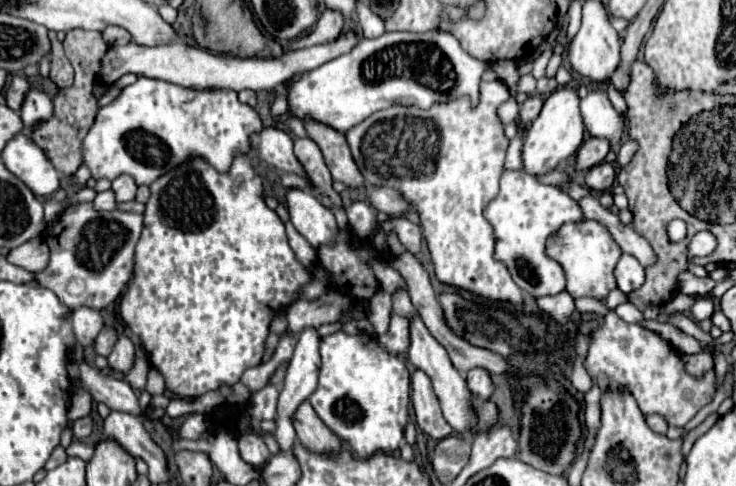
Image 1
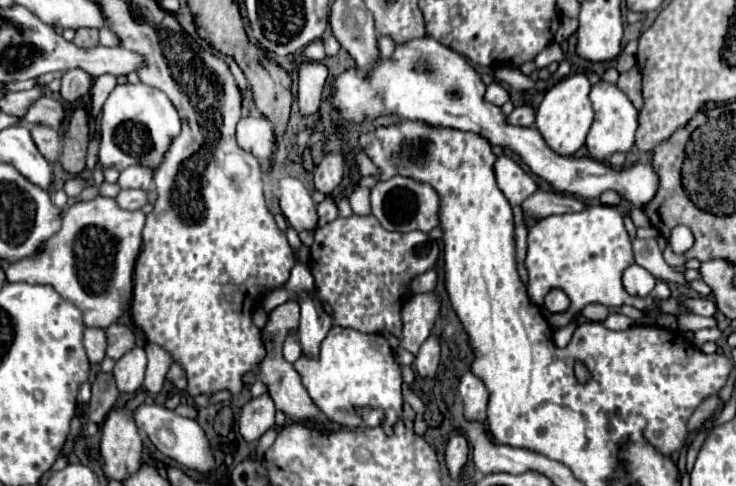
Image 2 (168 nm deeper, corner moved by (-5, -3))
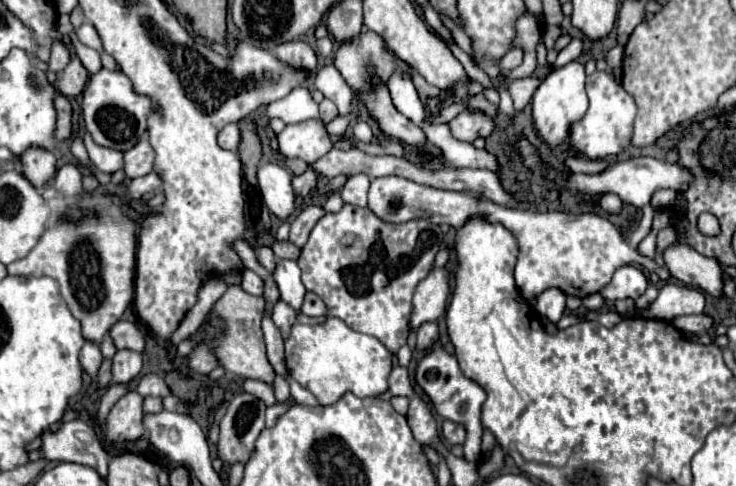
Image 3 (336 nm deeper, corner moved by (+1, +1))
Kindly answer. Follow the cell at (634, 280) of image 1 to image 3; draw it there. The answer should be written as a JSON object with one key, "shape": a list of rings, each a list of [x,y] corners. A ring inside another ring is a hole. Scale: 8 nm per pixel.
{"shape":[[[625,265],[615,271],[611,283],[601,291],[601,295],[609,301],[627,299],[627,297],[637,299],[645,293],[645,289],[647,289],[647,277],[643,275],[643,271],[633,265]]]}

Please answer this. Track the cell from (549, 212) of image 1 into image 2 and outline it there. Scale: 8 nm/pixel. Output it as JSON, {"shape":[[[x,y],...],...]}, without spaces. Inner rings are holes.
{"shape":[[[553,289],[545,297],[545,303],[543,303],[545,311],[549,311],[549,313],[563,313],[563,311],[569,309],[569,305],[571,305],[571,301],[569,301],[569,297],[561,289]]]}

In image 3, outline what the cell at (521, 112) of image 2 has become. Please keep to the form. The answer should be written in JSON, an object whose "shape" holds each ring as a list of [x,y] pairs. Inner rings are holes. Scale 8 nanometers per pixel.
{"shape":[[[463,111],[453,121],[449,121],[449,127],[455,139],[471,143],[477,137],[489,137],[497,129],[497,123],[487,113]]]}

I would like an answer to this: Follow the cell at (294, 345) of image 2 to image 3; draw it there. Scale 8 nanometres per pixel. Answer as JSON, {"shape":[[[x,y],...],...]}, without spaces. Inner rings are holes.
{"shape":[[[277,301],[273,307],[273,323],[277,325],[277,329],[281,331],[281,337],[289,337],[289,329],[293,327],[293,323],[297,321],[297,313],[283,301]]]}

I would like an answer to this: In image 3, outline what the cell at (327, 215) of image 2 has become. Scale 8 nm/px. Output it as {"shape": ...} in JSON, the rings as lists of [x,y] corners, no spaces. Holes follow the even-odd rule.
{"shape":[[[309,205],[305,207],[297,217],[295,221],[291,223],[291,235],[289,235],[289,241],[295,243],[297,247],[303,247],[311,229],[315,227],[315,223],[325,215],[325,209],[319,207],[319,205]]]}

